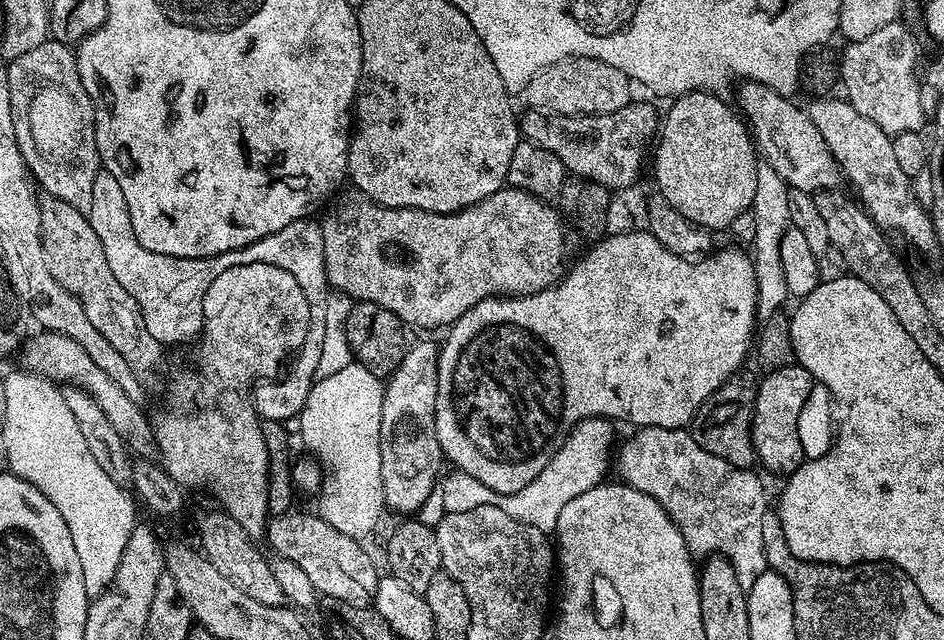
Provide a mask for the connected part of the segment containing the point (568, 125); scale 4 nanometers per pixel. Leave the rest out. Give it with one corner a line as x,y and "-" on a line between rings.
630,102
613,112
587,116
557,116
528,110
518,120
520,135
554,154
573,176
585,176
610,190
624,190
636,180
644,164
644,147
657,135
658,112
652,104

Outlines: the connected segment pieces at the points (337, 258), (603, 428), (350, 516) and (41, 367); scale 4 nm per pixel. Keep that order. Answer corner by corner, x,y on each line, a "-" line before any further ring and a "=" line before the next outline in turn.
505,186
494,194
482,198
477,204
472,204
468,208
462,209
460,212
427,212
417,208
387,208
381,204
375,204
373,200
368,199
363,194
351,195
337,195
323,209
323,212
325,211
324,217
319,217
318,220
320,233
322,234
326,278
335,291
342,292
345,296
351,296
353,301
364,300
377,303
378,306
392,311
405,325
411,326
413,324
416,328
441,328
441,330
444,330
451,326
459,316
466,314
466,310
470,310
478,302
488,299
489,296
501,294
527,296
530,292
540,292
543,288
552,287
565,275
566,263
564,264
564,255
568,252
568,236
564,233
566,220
561,209
521,188
=
590,416
586,420
579,420
565,436
563,444
557,448
542,472
514,494
502,496
482,482
478,482
478,478
459,470
452,470
452,473
448,477
445,475
438,484
441,509
444,512
454,512
471,510
483,504
497,504
518,522
529,523
530,526
536,526
538,530
547,534
555,533
558,514
562,514
562,506
566,506
566,502
570,502
573,498
578,498
578,494
586,494
586,490
596,487
605,479
604,459
608,456
612,428
614,428
613,421
603,416
=
353,362
338,374
313,384
298,417
300,436
322,465
318,515
334,530
353,538
370,535
379,526
380,515
386,512
380,449
384,390
381,377
=
40,330
37,333
37,336
29,335
22,344
24,360
28,363
25,364
27,371
46,376
53,382
68,380
64,382
71,382
83,388
86,394
94,398
94,402
98,402
98,406
106,413
106,419
113,424
114,430
118,430
118,438
122,438
122,442
128,445
139,459
155,461
158,453
154,424
150,416
140,409
141,405
131,400
126,392
114,382
114,378
98,370
98,366
94,366
94,362
90,362
88,355
73,340
66,338
66,334
51,330

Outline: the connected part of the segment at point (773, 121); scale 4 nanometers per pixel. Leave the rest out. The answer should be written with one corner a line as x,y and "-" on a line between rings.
744,80
741,85
739,111
746,117
763,159
787,182
788,187
809,194
821,188
837,187
842,176
836,167
836,159
830,154
822,134
818,134
807,111
799,108
795,99
779,96
765,84

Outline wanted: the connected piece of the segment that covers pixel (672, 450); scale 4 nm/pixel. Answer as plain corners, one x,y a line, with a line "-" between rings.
662,426
637,427
633,432
636,433
621,446
620,457
616,460
616,468
620,471
619,479
632,488
642,490
644,494
650,494
650,498
654,498
662,506
662,510
666,510
666,514
674,522
674,526
678,526
688,551
692,553
693,557
707,558
715,554
727,558
730,566
734,566
734,574
738,574
738,586
742,586
742,590
746,594
750,590
750,586
754,586
754,582
758,582
758,574
769,571
766,550
762,542
762,518
770,511
770,504
768,504
767,494
764,493
763,482
755,476
755,471
752,468
739,468
722,458
718,458
718,454
710,454
710,450
702,450
702,446
698,446
698,442
694,442
691,431
684,428
663,428

